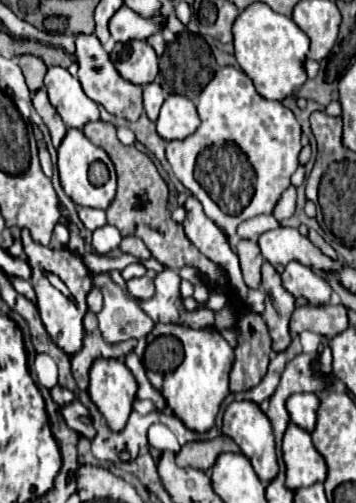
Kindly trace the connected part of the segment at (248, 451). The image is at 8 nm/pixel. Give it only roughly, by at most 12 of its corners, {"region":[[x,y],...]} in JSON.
{"region":[[251,401],[223,415],[231,437],[267,485],[279,473],[273,429]]}

